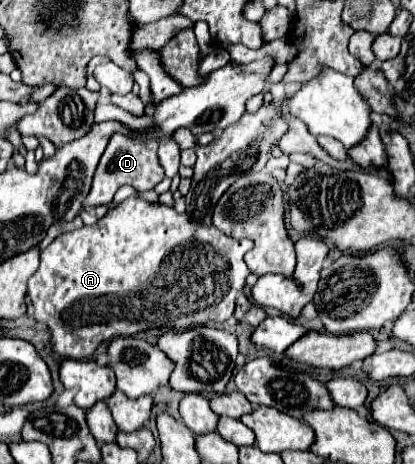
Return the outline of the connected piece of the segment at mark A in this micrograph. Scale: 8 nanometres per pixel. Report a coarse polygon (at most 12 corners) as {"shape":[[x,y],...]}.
{"shape":[[124,199],[28,279],[50,347],[224,323],[250,239]]}

